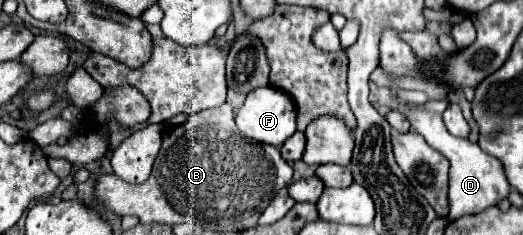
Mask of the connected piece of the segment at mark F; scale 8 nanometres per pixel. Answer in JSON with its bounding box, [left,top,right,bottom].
[236,87,296,147]

